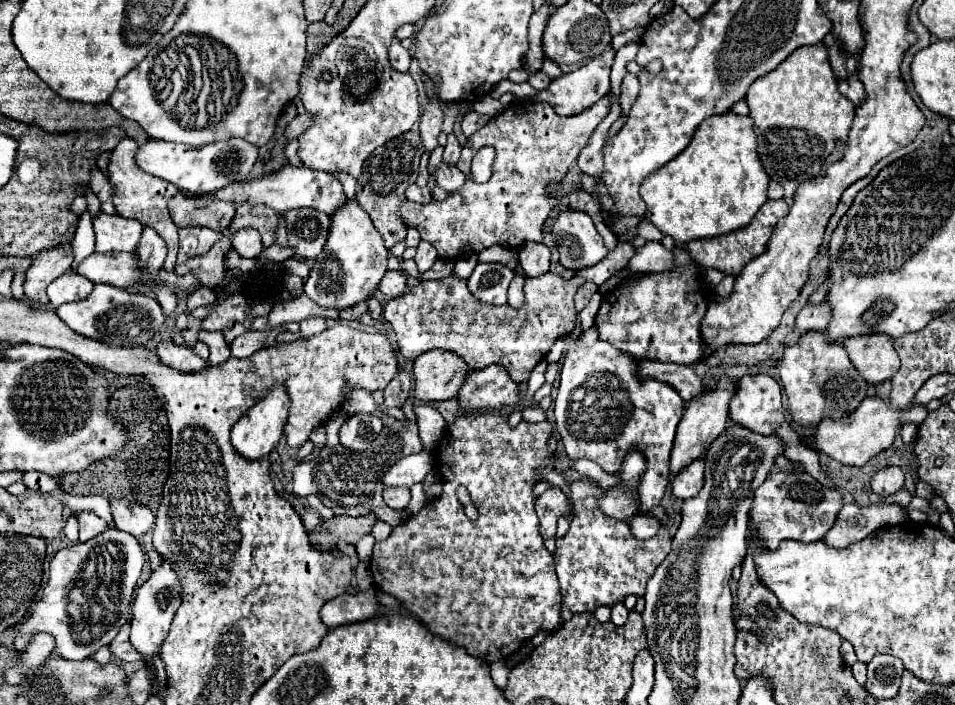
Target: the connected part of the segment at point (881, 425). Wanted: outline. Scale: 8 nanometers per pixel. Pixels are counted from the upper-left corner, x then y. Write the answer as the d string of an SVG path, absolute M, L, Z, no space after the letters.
M865 398L865 402L853 410L851 414L843 416L841 420L833 420L833 418L823 418L815 432L813 438L807 440L807 446L817 448L819 452L827 454L829 458L835 458L843 464L849 466L863 466L865 462L869 462L873 456L877 456L879 452L887 450L893 442L893 438L897 436L899 428L907 422L911 424L921 424L923 418L927 416L925 406L913 406L913 408L899 408L895 410L895 406L891 406L889 400L881 400L881 398Z

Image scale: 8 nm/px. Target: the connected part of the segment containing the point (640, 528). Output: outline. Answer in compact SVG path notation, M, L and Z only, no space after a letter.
M639 514L631 520L631 530L633 530L637 540L651 538L653 534L657 534L659 526L661 526L661 522L657 518L651 518L651 516L645 516L645 514Z

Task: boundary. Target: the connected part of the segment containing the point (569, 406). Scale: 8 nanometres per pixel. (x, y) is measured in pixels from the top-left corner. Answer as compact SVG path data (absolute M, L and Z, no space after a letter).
M575 340L563 358L555 422L567 456L571 460L593 460L607 474L617 474L629 450L639 450L647 460L639 482L639 498L645 510L659 504L669 484L669 454L683 406L683 398L671 386L663 386L663 382L639 382L633 358L615 346L593 344L583 348Z

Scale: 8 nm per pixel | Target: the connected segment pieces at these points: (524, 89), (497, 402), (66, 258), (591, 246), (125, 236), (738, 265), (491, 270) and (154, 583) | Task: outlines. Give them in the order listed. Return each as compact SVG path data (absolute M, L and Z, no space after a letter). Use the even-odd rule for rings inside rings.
M609 48L605 50L601 56L593 58L591 62L583 64L579 70L575 72L569 72L569 74L563 74L561 78L553 80L551 86L543 92L537 92L529 86L529 82L523 82L523 84L513 84L509 80L503 80L499 82L493 90L491 90L491 96L497 98L505 92L513 92L517 98L523 98L523 100L543 100L543 102L551 102L551 106L555 108L557 114L579 114L587 108L591 108L597 100L601 100L603 96L609 94L609 72L611 72L611 64L613 64L613 58L615 58L615 50ZM501 90L501 94L497 94Z
M501 366L473 370L459 390L459 408L463 412L515 408L519 404L519 386L511 382Z
M63 242L55 248L39 252L31 264L31 270L27 270L27 280L25 280L25 296L29 304L35 308L47 306L49 298L45 288L63 272L67 272L71 264L73 264L71 242Z
M561 206L559 218L553 224L553 238L557 238L559 264L573 272L591 268L609 254L591 218L567 206Z
M101 212L93 218L93 232L97 252L135 252L143 226L135 220Z
M767 200L759 212L755 214L755 218L751 220L749 226L737 230L737 232L729 232L729 234L723 234L719 238L703 238L703 240L691 240L687 244L689 248L689 254L693 258L693 262L697 262L699 266L703 268L713 268L713 270L719 270L723 272L725 276L737 276L739 270L743 270L743 266L761 256L765 250L767 250L767 242L775 230L775 224L779 218L783 218L785 214L789 212L789 206L785 200Z
M495 262L477 264L471 278L467 280L467 286L477 302L501 306L507 302L507 288L511 276L515 276L515 272L503 264L495 264Z
M161 562L161 566L151 574L151 578L137 588L137 596L135 596L135 604L133 604L131 644L135 646L135 650L139 650L139 654L143 654L145 666L153 668L151 660L153 660L153 656L157 656L161 652L161 644L169 634L169 626L171 626L173 614L179 608L179 604L181 604L179 578L177 578L175 570L171 568L171 564Z

